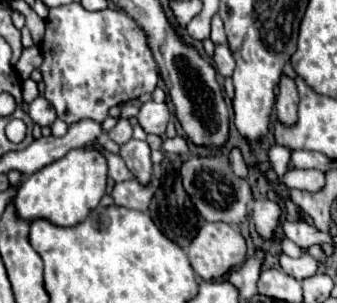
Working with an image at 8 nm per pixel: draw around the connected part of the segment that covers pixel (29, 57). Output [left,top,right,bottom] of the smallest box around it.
[16,47,44,79]

